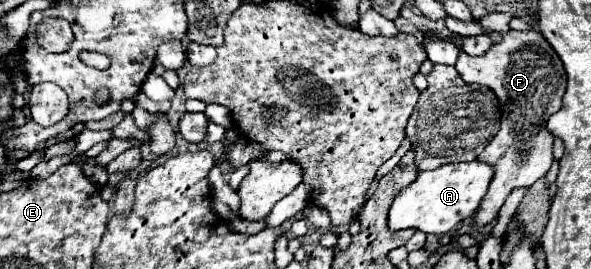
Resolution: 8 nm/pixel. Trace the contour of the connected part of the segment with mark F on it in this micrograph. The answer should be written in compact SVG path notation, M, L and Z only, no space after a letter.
M511 30L483 56L469 56L465 52L459 52L455 68L461 74L463 82L487 86L495 92L501 104L499 132L477 156L479 162L491 164L495 170L489 190L471 220L473 228L483 228L497 218L505 198L515 188L529 188L533 182L537 182L549 172L553 164L553 134L547 130L545 122L551 114L561 108L561 100L567 88L567 76L561 58L555 54L549 42L535 30Z

